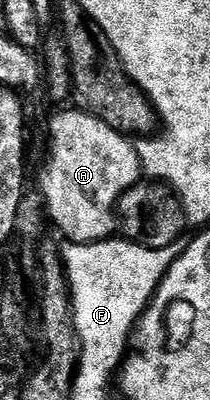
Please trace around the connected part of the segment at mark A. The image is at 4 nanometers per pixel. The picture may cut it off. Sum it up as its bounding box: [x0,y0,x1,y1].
[39,108,142,242]

